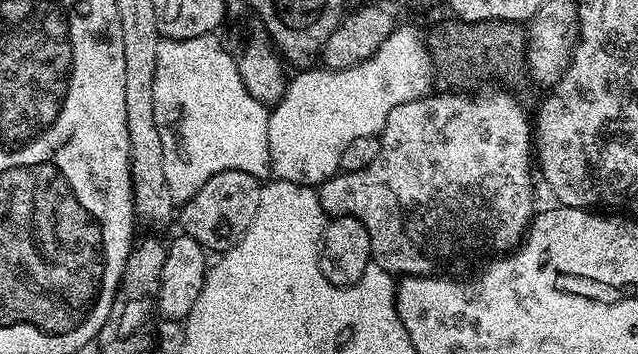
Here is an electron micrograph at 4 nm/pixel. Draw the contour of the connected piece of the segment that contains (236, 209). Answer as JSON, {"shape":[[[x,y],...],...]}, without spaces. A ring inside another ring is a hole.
{"shape":[[[224,170],[208,178],[208,182],[204,182],[204,186],[192,194],[192,198],[184,201],[176,216],[177,223],[182,223],[181,231],[200,242],[202,248],[214,254],[224,253],[238,243],[252,218],[256,218],[261,189],[259,177],[244,174],[244,170]]]}

